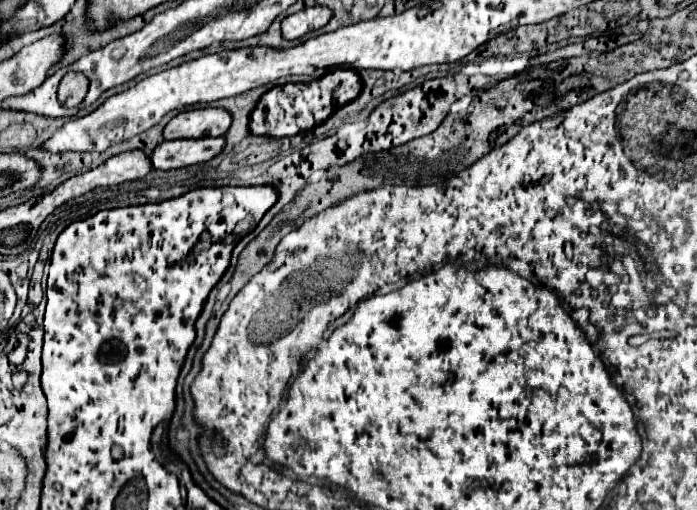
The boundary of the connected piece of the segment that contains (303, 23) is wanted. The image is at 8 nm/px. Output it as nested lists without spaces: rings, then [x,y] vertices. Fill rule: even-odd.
[[[324,6],[304,8],[304,10],[282,20],[282,38],[284,40],[296,40],[296,38],[300,38],[312,30],[318,30],[318,28],[326,26],[330,16],[332,16],[332,12]]]

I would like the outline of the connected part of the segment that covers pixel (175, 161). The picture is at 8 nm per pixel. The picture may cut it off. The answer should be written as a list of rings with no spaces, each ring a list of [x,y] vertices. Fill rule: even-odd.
[[[200,138],[200,140],[172,140],[162,142],[150,154],[152,166],[158,170],[174,170],[192,164],[204,164],[216,158],[226,146],[226,138]]]

